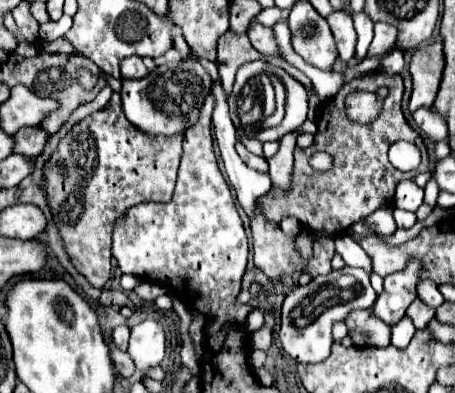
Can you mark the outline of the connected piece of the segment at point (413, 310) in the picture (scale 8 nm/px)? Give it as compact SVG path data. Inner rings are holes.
M417 297L417 299L409 305L407 315L413 319L413 323L415 323L417 329L423 329L423 327L425 327L425 325L435 317L435 311L433 311L433 307L421 303L421 299Z

